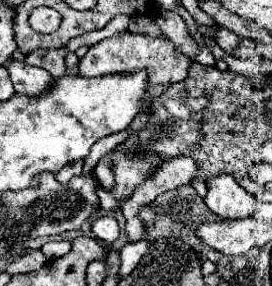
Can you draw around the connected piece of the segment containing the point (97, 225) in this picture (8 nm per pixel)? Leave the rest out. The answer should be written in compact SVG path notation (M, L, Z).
M95 216L91 222L91 230L95 238L99 238L105 244L105 252L109 252L109 246L119 238L119 224L113 216Z

